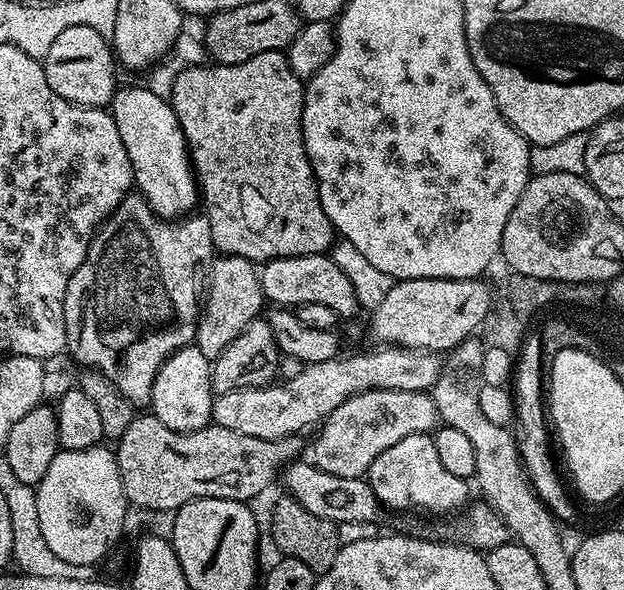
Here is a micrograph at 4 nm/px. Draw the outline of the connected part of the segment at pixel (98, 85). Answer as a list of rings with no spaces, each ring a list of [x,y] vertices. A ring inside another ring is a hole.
[[[77,26],[76,28],[64,28],[60,36],[52,43],[52,48],[48,48],[44,59],[48,84],[52,84],[52,92],[64,96],[77,106],[97,106],[106,108],[113,103],[116,83],[114,83],[114,66],[116,67],[116,55],[108,41],[107,35],[96,32],[96,28],[87,26]]]

